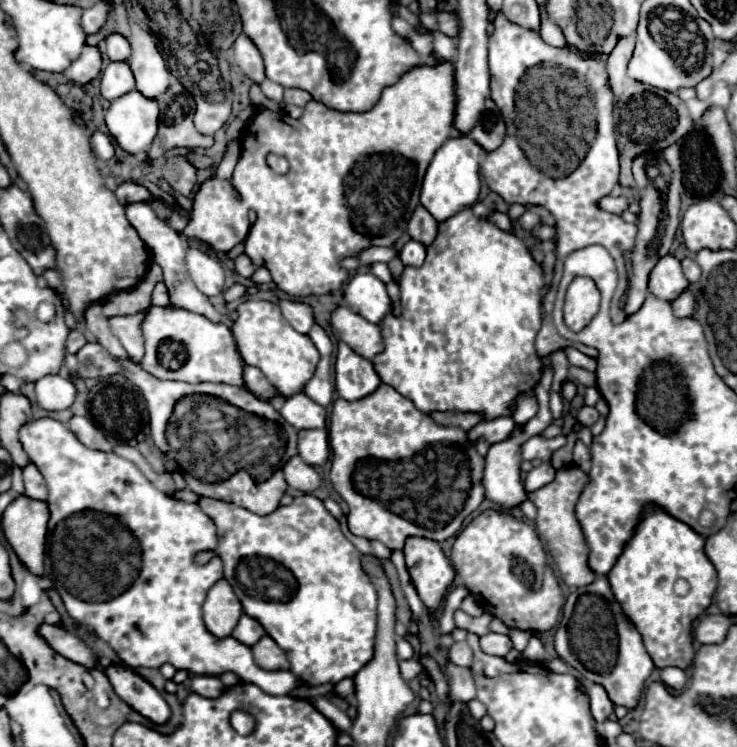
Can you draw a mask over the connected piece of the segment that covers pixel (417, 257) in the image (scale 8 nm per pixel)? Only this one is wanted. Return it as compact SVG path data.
M406 242L404 248L398 252L400 254L400 260L404 266L422 266L424 262L424 254L426 254L426 246L420 244L420 242Z

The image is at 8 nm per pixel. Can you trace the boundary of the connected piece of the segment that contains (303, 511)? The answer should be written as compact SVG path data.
M304 494L304 496L296 496L292 504L288 506L280 506L278 510L274 510L268 516L258 516L252 514L250 510L244 510L236 504L228 504L222 500L212 500L212 498L200 498L198 500L200 508L212 518L212 522L218 528L218 548L216 554L222 558L224 562L224 578L228 580L228 584L232 586L234 594L238 596L244 614L248 614L250 618L258 620L264 628L264 632L286 652L288 660L290 660L290 670L304 680L310 686L320 686L320 684L336 684L342 678L352 678L364 664L368 664L372 660L372 652L374 652L374 634L376 634L376 590L372 586L372 580L368 578L368 574L364 574L362 566L360 566L360 552L352 546L352 542L342 534L340 530L340 522L324 508L324 502L318 500L316 496Z

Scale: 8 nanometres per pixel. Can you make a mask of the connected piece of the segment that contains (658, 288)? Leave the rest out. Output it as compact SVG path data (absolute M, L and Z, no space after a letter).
M672 254L662 256L648 276L648 290L654 296L672 302L686 288L688 280L682 274L680 260L676 260Z

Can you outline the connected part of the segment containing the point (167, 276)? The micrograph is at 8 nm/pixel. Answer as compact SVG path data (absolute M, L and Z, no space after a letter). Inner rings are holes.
M148 202L128 204L126 206L126 216L128 216L128 222L134 226L134 230L138 232L140 240L148 246L152 262L156 262L162 268L162 272L164 272L164 284L170 284L170 302L166 306L168 308L184 308L184 310L202 314L210 322L222 322L222 316L216 312L216 308L210 304L210 300L204 294L200 294L200 290L194 286L194 282L190 280L190 276L186 272L186 266L184 266L184 256L186 256L186 250L188 250L186 240L182 240L182 236L176 230L172 230L168 226L168 222L160 220L154 214L154 210L150 208Z

